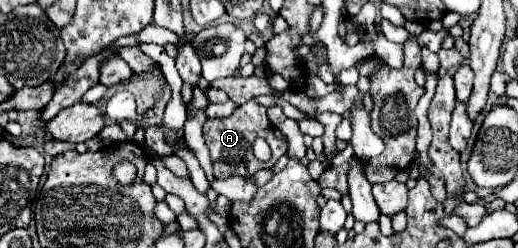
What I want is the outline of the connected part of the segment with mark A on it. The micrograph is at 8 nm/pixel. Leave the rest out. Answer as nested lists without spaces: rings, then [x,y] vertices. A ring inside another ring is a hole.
[[[249,100],[245,102],[243,106],[239,106],[231,116],[227,118],[213,118],[213,120],[207,120],[205,126],[203,126],[203,136],[205,136],[205,144],[207,148],[211,150],[211,160],[213,160],[213,172],[215,172],[215,178],[223,180],[223,178],[229,178],[229,176],[251,176],[263,168],[271,168],[281,156],[287,154],[287,144],[283,144],[281,140],[277,140],[273,136],[273,128],[271,128],[271,122],[267,118],[267,108],[257,104],[255,100]],[[255,136],[263,136],[267,138],[269,146],[271,146],[271,160],[269,162],[259,162],[255,156],[253,156],[253,138]]]

